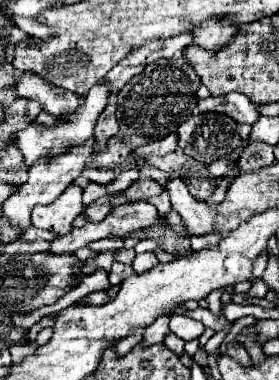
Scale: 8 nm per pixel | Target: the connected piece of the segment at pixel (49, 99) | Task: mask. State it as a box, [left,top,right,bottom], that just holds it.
[16,73,80,119]

